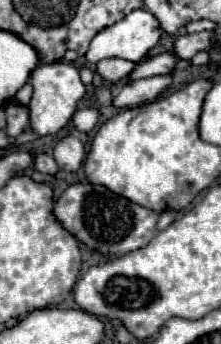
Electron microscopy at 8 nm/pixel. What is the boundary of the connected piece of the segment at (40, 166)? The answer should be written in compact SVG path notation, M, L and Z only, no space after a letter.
M45 153L35 157L33 167L35 167L35 171L39 171L39 173L51 173L51 175L55 175L55 173L59 171L59 167L57 167L55 159L53 159L51 155L45 155Z

